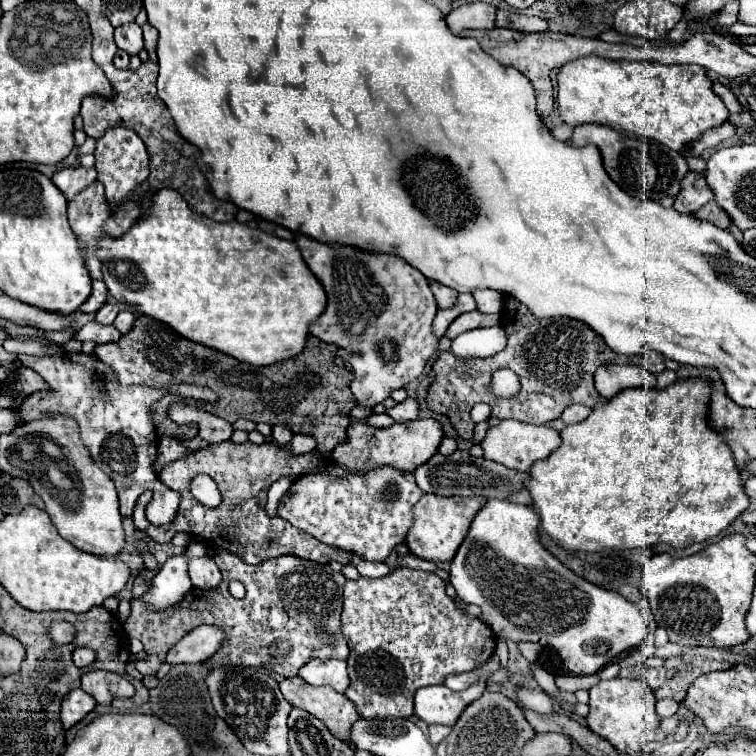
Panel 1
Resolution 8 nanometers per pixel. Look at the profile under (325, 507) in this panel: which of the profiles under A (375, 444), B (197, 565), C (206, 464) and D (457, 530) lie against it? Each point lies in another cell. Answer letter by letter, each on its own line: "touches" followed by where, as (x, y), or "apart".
A: touches (370, 470)
B: apart
C: touches (313, 537)
D: touches (413, 519)

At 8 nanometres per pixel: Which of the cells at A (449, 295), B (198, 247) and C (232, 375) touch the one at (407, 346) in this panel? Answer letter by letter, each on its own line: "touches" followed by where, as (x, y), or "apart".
A: touches (433, 295)
B: touches (317, 280)
C: touches (351, 383)

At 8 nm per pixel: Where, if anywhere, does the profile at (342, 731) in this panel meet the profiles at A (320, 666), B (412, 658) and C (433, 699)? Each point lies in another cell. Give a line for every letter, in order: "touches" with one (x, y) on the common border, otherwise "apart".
A: touches (319, 686)
B: touches (352, 703)
C: apart

